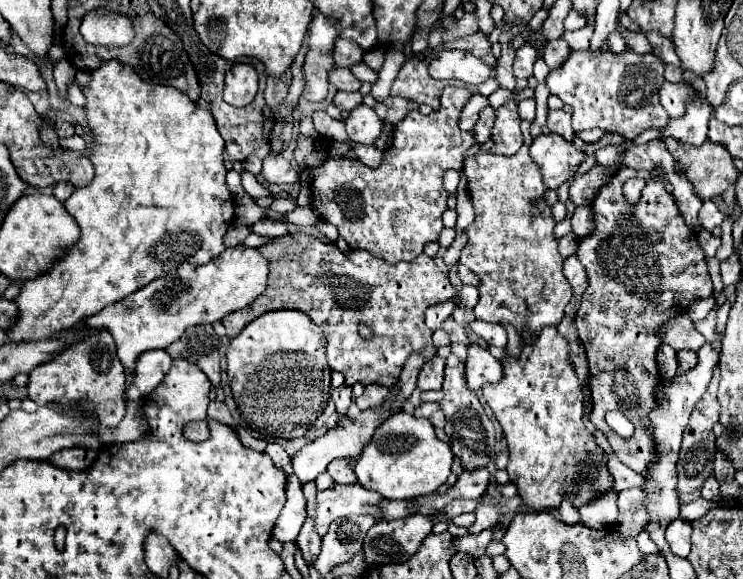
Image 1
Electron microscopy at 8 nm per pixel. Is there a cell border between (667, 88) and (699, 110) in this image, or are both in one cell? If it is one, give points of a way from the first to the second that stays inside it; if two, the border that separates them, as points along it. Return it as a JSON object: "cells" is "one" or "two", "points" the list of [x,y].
{"cells":"two","points":[[669,118],[684,117],[684,115],[686,114],[687,106],[690,102],[692,102],[693,98],[695,98],[696,95],[698,95]]}

